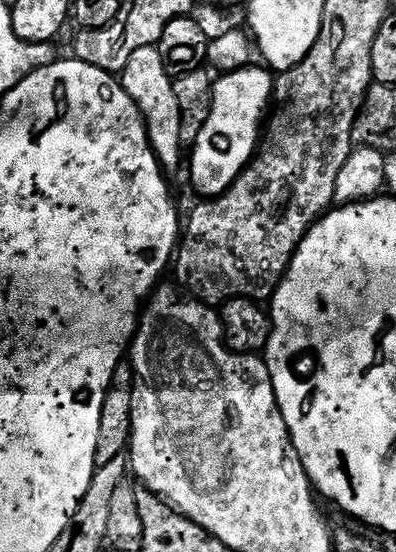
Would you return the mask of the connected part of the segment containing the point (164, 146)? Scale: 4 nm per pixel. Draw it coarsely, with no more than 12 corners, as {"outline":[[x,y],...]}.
{"outline":[[157,46],[136,49],[122,88],[167,172],[183,166],[180,105]]}

